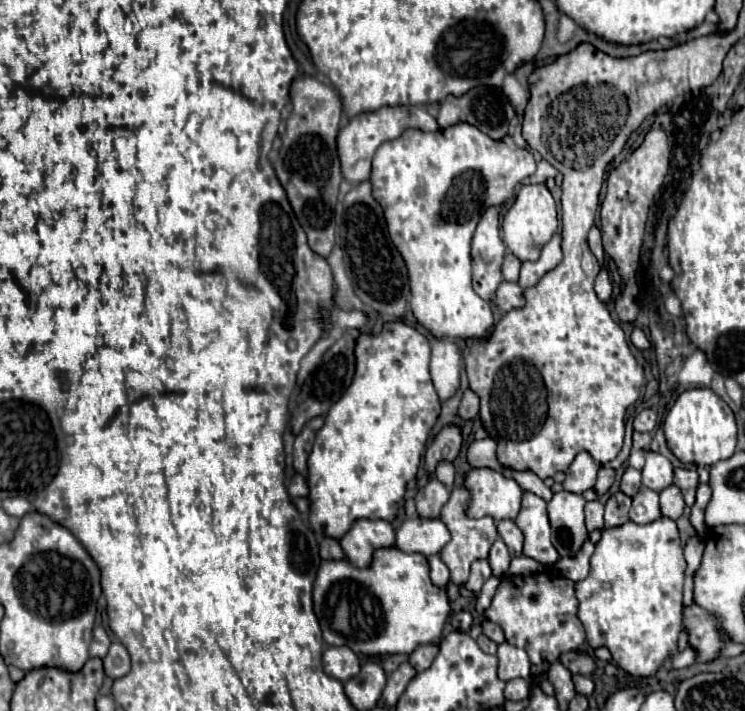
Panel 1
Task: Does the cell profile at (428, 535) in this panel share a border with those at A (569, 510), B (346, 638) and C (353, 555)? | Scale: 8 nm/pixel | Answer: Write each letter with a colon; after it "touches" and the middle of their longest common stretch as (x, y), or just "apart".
A: apart
B: touches (411, 552)
C: touches (395, 535)

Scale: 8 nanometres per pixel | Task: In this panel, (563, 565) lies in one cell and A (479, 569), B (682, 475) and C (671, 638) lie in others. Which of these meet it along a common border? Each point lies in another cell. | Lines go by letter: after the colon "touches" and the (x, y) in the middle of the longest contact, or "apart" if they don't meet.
A: apart
B: apart
C: touches (590, 566)

